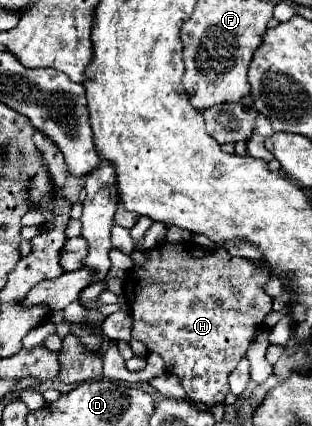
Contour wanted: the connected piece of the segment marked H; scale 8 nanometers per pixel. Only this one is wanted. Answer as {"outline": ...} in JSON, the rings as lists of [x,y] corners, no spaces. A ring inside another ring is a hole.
{"outline":[[[191,241],[161,243],[149,251],[143,265],[133,267],[125,277],[125,297],[133,315],[133,337],[143,341],[147,351],[157,353],[165,361],[167,373],[179,377],[189,399],[209,407],[223,405],[229,393],[229,373],[237,367],[261,329],[265,315],[271,311],[273,299],[263,289],[269,279],[271,271],[265,261],[255,263],[245,257],[233,257],[227,247],[205,251]]]}

